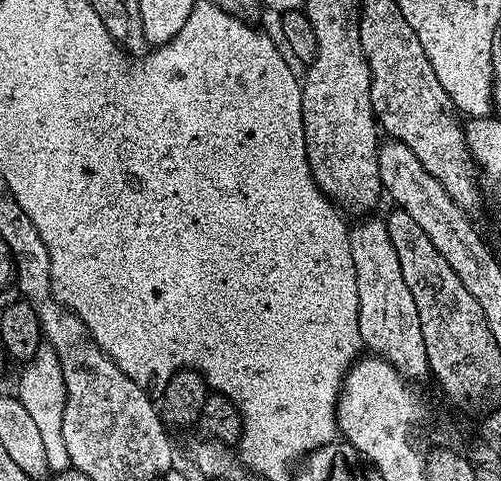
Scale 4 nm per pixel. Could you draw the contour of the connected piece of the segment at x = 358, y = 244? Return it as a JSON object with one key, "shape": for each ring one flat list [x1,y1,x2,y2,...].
{"shape":[[379,218,358,223,355,227,353,224,349,233,352,265,356,265,358,320,363,348,370,350,371,347,377,358,391,363,407,380,425,376,430,366,424,349,424,333,420,333,420,313,416,313,416,301,412,301,412,292,404,282,400,257,396,257,396,245,392,245,388,237,385,222]]}

